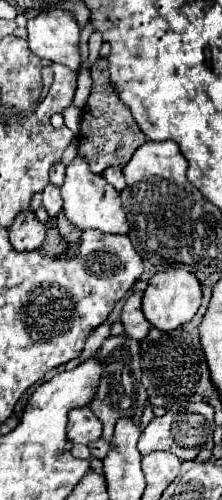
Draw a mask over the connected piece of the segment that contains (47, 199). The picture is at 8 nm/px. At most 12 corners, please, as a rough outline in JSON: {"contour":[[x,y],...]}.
{"contour":[[54,184],[42,192],[42,206],[54,220],[62,210],[60,188]]}

